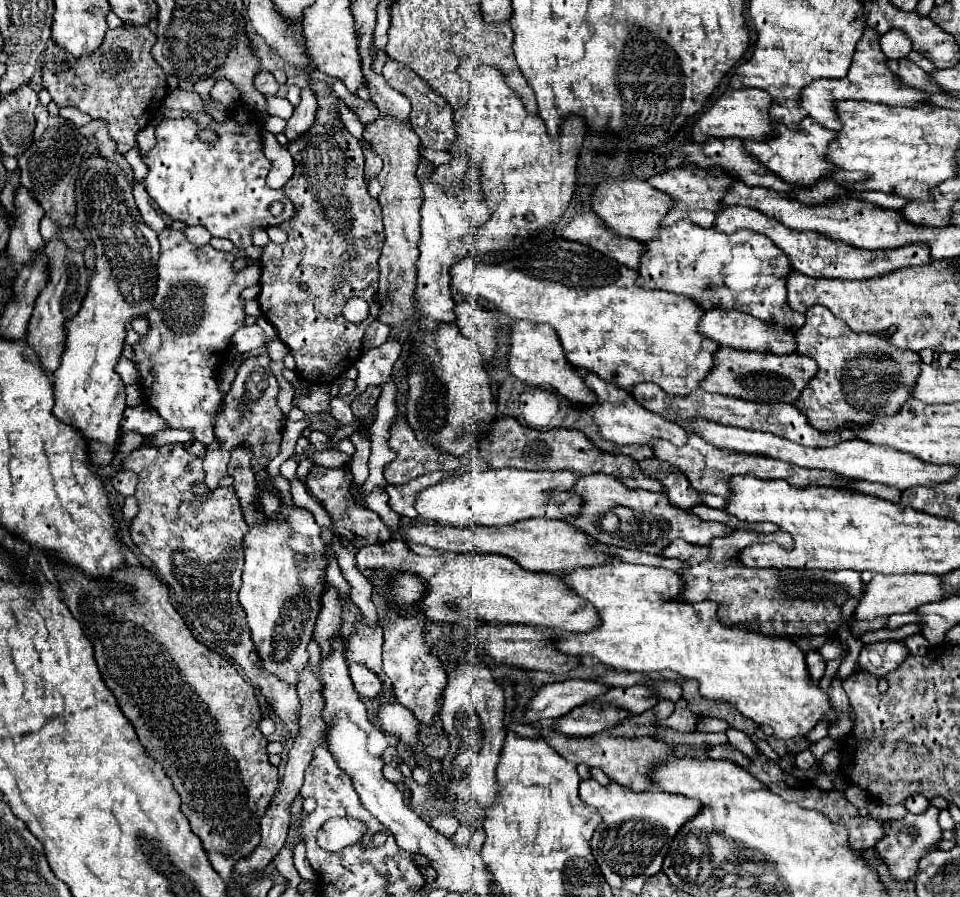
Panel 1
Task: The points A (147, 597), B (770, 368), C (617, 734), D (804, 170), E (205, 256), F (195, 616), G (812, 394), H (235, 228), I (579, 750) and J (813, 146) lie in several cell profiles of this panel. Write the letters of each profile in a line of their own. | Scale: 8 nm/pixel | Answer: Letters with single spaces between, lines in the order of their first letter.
A
B
C I
D J
E
F
G
H

